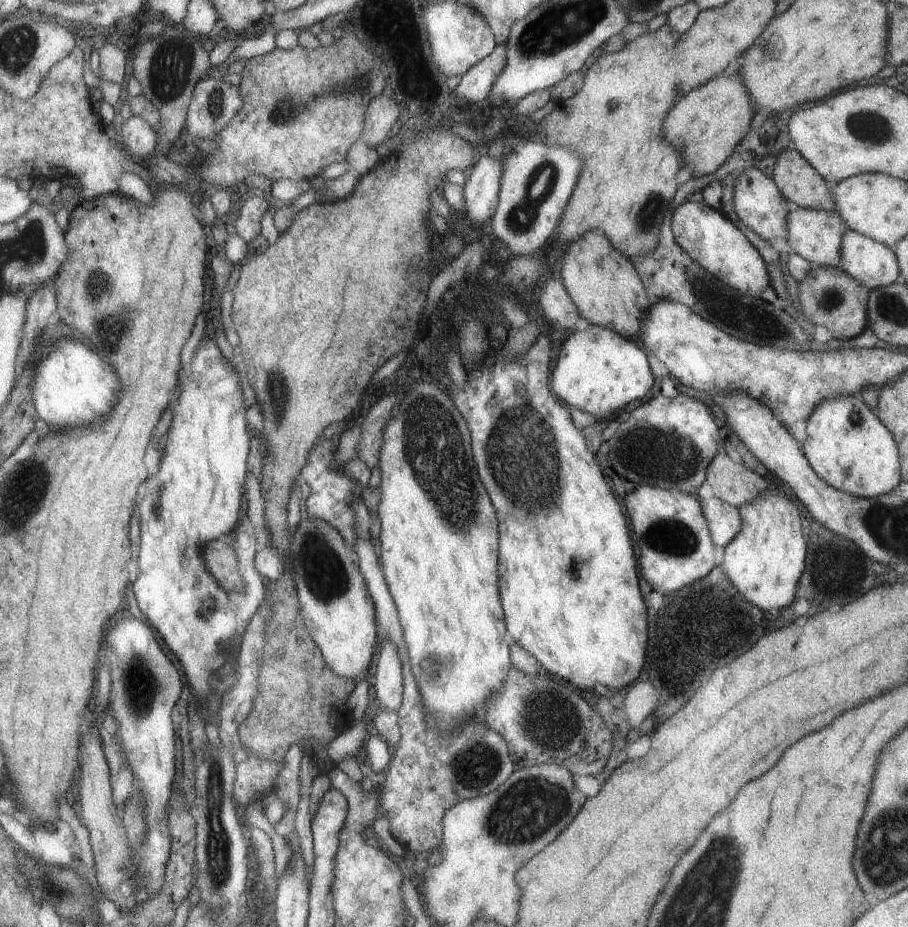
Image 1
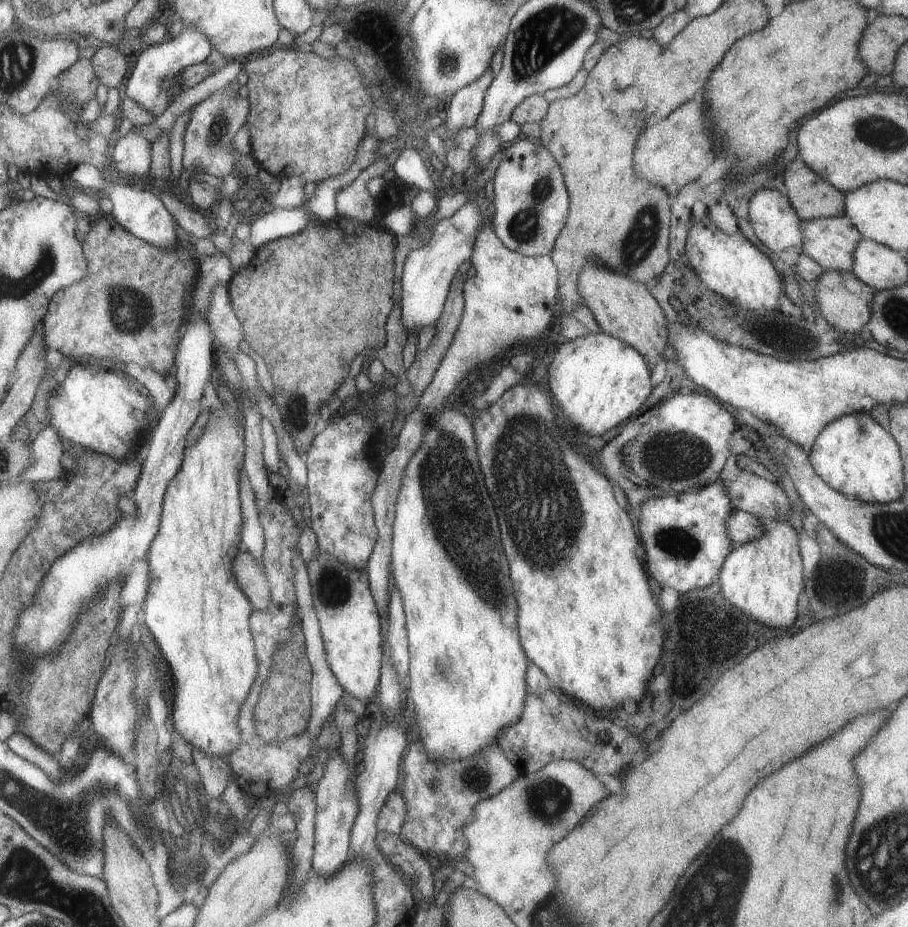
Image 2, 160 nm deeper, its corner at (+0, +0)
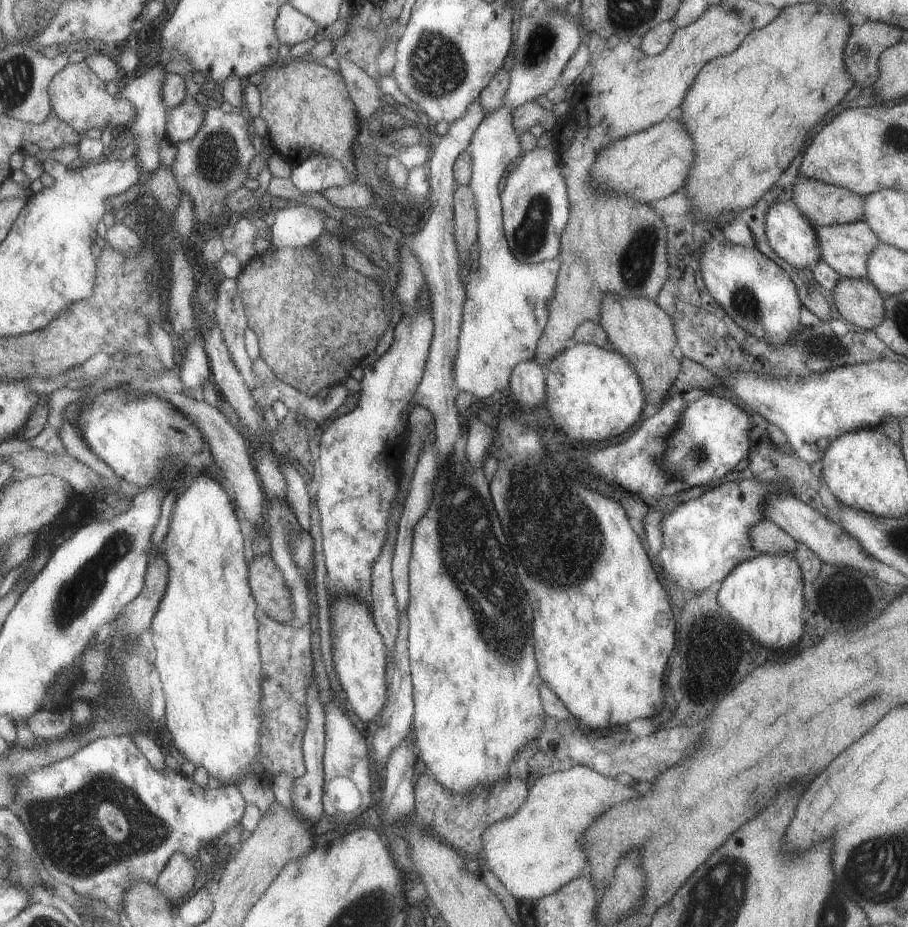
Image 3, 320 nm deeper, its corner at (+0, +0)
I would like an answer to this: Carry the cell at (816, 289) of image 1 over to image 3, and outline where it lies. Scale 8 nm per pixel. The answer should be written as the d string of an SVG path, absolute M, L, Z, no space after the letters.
M840 277L832 290L839 315L858 327L872 331L883 321L883 294L867 278Z

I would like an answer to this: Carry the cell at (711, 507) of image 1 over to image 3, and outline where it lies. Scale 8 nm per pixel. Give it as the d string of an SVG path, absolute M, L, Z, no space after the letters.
M766 519L753 526L748 533L752 548L759 554L794 557L796 541L781 528Z

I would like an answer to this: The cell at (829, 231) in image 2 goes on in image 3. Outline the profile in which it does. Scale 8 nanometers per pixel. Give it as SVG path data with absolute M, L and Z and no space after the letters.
M863 220L842 225L823 225L816 227L817 244L820 250L820 259L825 261L840 277L848 279L866 278L866 262L871 251L881 243L878 236Z

